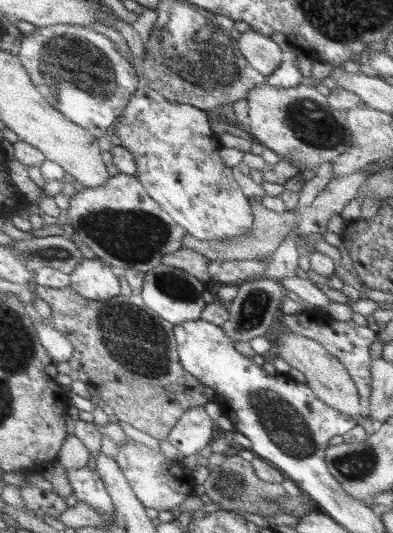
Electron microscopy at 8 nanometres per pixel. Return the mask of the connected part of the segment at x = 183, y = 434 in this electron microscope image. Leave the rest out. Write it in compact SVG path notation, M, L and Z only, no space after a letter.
M192 407L171 430L167 440L184 456L196 456L215 440L216 427L206 408Z

